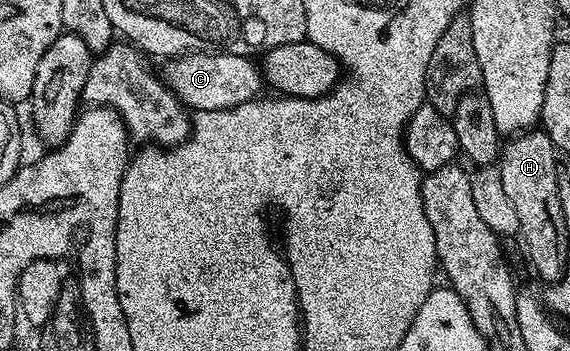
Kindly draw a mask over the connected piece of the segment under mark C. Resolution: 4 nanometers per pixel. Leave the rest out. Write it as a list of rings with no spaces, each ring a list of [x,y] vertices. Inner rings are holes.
[[[199,49],[194,53],[184,53],[168,58],[164,62],[167,64],[164,65],[163,71],[161,70],[161,78],[167,88],[192,112],[229,109],[248,103],[250,99],[256,98],[262,92],[259,90],[264,90],[263,72],[257,66],[256,60],[255,63],[253,60],[254,58],[245,55],[230,55],[226,50],[212,53],[207,49]]]

